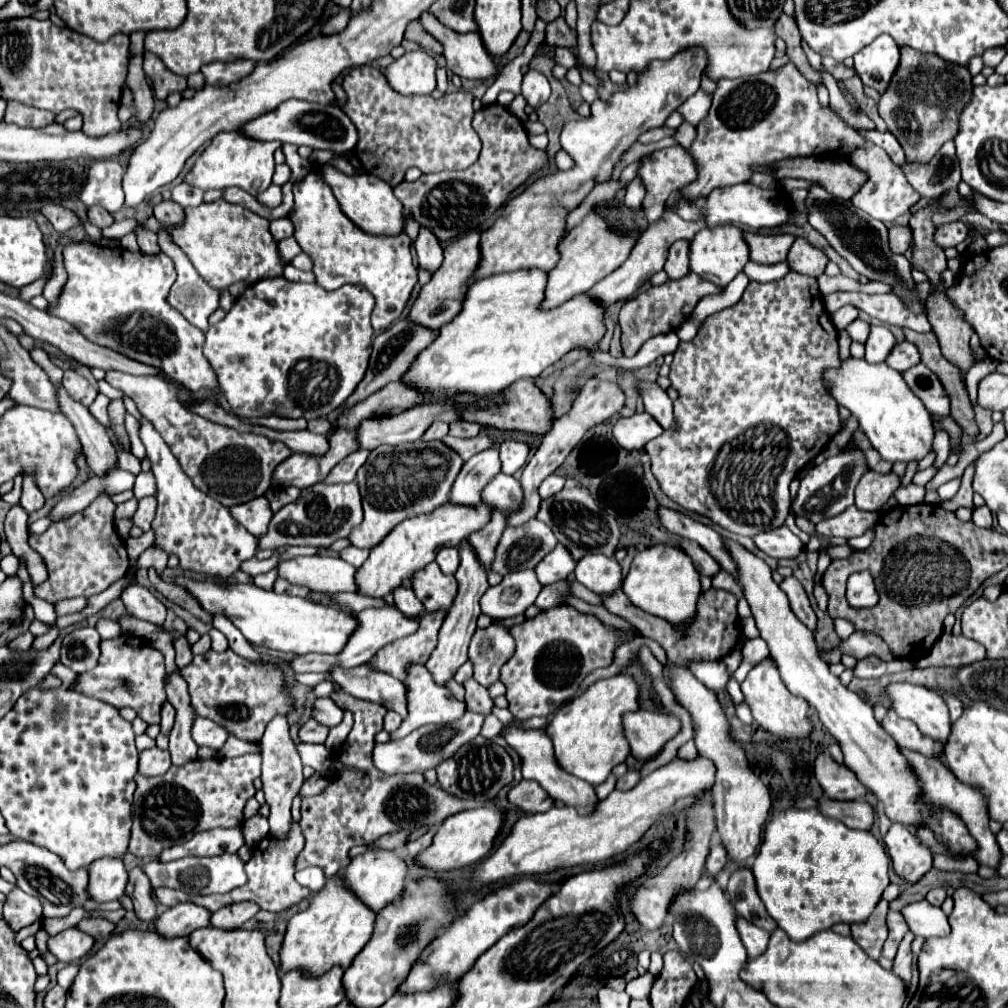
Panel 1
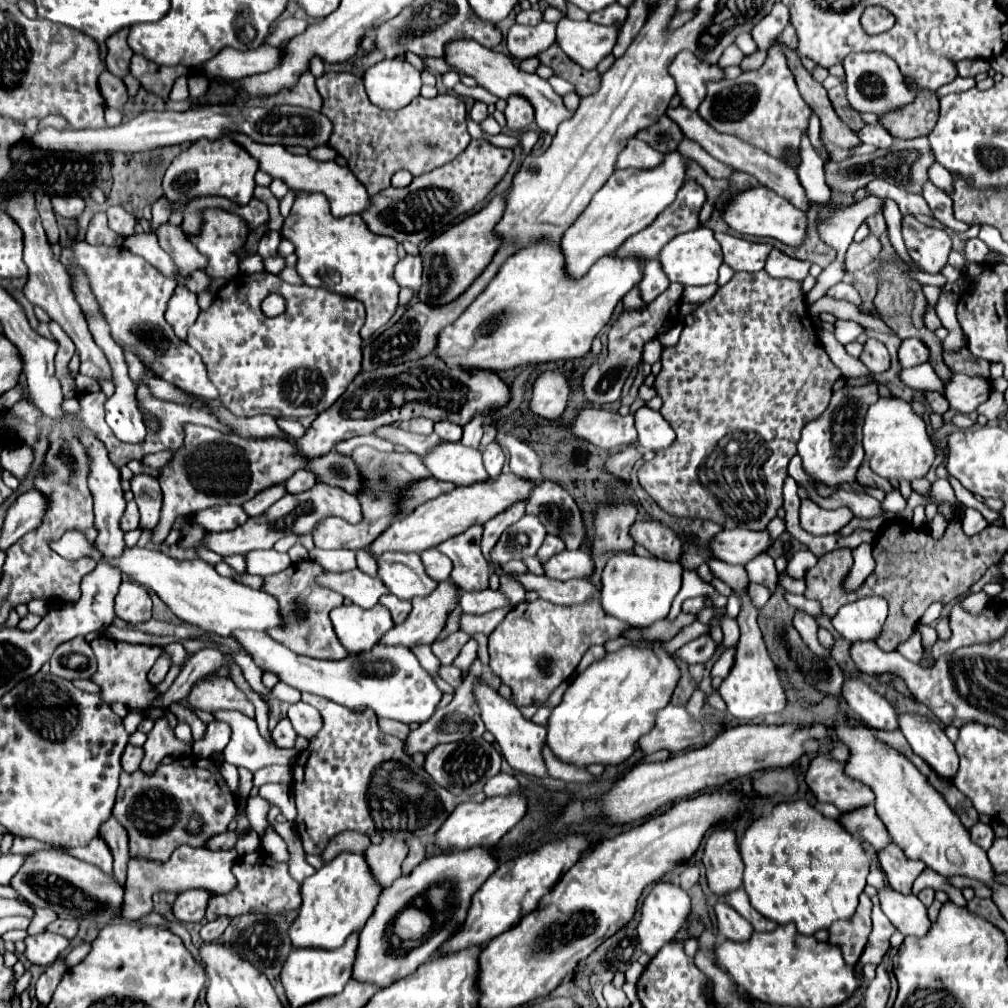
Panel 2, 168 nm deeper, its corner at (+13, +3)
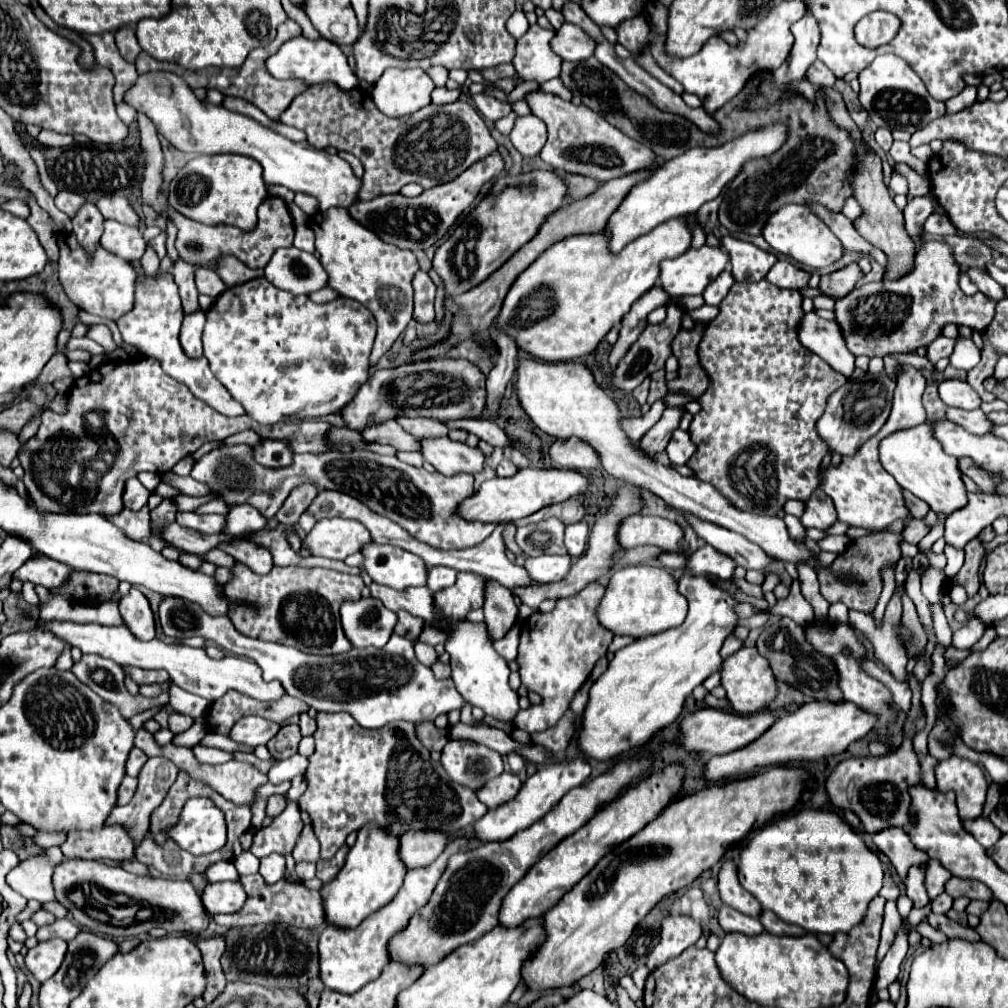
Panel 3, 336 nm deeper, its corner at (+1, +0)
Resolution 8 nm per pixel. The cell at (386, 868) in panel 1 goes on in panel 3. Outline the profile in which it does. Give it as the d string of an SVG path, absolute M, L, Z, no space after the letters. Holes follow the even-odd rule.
M407 831L399 839L399 859L407 869L431 865L445 845L447 835L441 831Z

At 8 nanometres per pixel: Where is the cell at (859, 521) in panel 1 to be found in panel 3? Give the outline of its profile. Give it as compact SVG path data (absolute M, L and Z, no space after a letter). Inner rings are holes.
M815 489L811 497L805 503L805 513L801 517L801 523L805 529L829 529L837 521L835 517L835 507L831 497L827 497L821 489Z

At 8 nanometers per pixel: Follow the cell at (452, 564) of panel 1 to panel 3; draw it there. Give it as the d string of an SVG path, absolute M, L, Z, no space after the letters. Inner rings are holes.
M433 567L429 571L429 581L427 581L427 587L431 591L439 591L439 589L445 589L445 587L451 587L455 583L455 577L457 577L457 571L455 569L447 569L447 567Z

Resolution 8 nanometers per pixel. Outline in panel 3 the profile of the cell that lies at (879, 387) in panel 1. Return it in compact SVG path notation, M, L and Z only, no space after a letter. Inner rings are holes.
M931 423L915 425L915 429L901 429L899 433L891 433L879 443L879 457L883 469L893 475L893 479L915 497L923 499L935 513L949 515L951 511L963 507L967 503L967 489L961 481L961 471L957 467L957 459L943 453L939 441L931 433Z

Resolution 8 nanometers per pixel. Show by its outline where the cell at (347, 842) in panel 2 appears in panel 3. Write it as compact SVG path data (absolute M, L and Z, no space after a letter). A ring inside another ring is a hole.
M345 843L345 845L335 853L335 857L333 857L333 859L329 859L329 861L319 859L319 861L317 861L317 877L319 877L323 883L331 881L331 879L341 871L341 867L343 867L343 863L345 863L345 855L347 855L347 853L349 853L349 845Z

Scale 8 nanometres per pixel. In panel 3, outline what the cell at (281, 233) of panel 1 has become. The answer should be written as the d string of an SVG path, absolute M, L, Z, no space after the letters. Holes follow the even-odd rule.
M297 247L277 249L263 271L275 287L295 295L309 295L327 285L327 273L319 259Z

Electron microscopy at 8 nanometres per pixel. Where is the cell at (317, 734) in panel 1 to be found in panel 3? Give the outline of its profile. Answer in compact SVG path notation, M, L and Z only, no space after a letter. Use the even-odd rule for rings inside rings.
M287 723L279 729L279 733L267 743L271 755L275 759L289 759L297 753L297 747L299 747L299 741L301 741L301 731L299 731L299 725L297 723Z

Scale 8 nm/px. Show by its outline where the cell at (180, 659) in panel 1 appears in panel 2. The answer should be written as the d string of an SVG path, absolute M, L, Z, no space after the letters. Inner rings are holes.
M159 658L159 660L155 662L155 666L151 668L151 672L147 674L147 680L149 680L153 686L159 684L159 682L163 682L165 676L167 676L167 672L169 672L169 668L171 668L171 666L167 666L167 658Z

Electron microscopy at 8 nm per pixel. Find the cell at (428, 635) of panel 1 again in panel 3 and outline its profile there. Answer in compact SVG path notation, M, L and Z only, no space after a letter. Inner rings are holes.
M459 573L455 585L435 593L435 605L455 617L455 621L465 621L469 611L475 611L483 605L483 577L475 573Z

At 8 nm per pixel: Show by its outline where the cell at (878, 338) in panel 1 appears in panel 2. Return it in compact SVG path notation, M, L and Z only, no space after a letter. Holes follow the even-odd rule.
M869 338L865 342L865 352L861 354L861 362L871 370L871 372L887 372L891 366L891 356L885 348L885 344L881 344L875 338Z

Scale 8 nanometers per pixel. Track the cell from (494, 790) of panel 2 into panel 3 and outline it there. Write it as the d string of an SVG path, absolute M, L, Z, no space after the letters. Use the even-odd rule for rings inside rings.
M501 773L493 781L489 781L483 789L477 791L477 797L489 807L497 807L505 801L511 801L521 789L521 779L515 773Z

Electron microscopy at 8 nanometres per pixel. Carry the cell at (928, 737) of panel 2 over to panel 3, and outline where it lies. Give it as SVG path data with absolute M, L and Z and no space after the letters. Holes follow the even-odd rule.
M951 755L935 765L935 777L939 791L953 791L961 819L975 819L983 811L987 779L985 771L963 757Z

